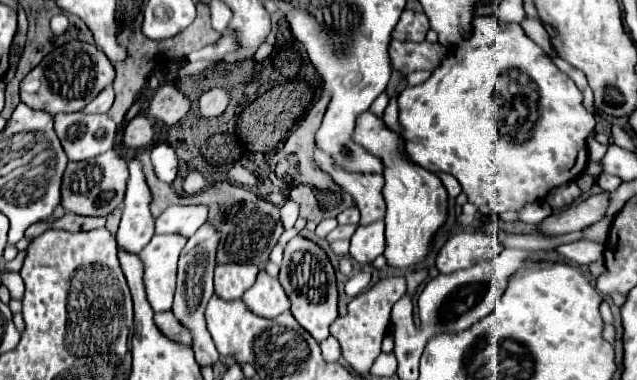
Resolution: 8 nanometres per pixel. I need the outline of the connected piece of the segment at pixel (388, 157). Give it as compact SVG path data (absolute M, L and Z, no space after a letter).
M370 110L358 114L352 140L360 144L364 150L368 150L368 154L380 158L384 164L384 188L382 188L382 196L386 202L384 256L390 266L414 268L428 254L434 232L446 220L446 210L448 210L446 190L434 172L428 172L416 162L410 162L408 158L404 158L404 154L400 152L400 146L402 146L400 136L392 132L384 124L384 120L372 114Z

